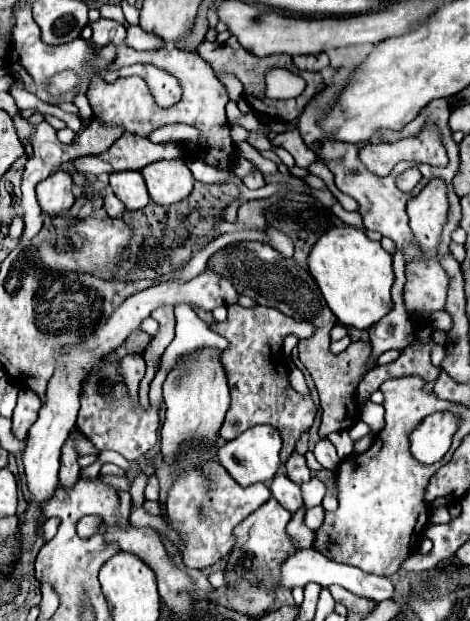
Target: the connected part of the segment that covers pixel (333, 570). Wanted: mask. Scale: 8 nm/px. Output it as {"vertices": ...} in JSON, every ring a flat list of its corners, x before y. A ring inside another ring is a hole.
{"vertices":[[313,548,297,550,293,556,289,556,279,566,279,578,275,582,275,588,285,588,285,590,293,590,297,586,305,588,305,584,309,584,309,582,315,582,315,584,319,584,323,588,333,585,343,586,345,590,349,590,355,596,363,596,363,598,369,598,369,600,375,600,375,602,383,602,383,600,397,598,397,590,395,590,395,586,391,584,389,578,367,574,361,569,349,564,339,564,339,562,329,560,327,556,315,552]]}

